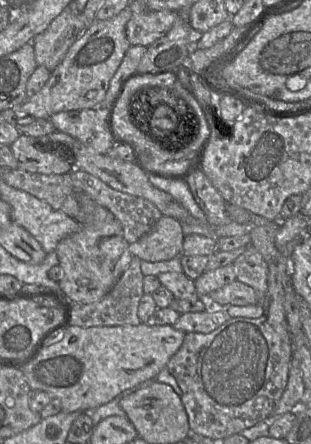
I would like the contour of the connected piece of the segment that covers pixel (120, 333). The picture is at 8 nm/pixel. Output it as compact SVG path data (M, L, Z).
M144 322L139 325L88 328L71 325L60 341L43 347L19 370L22 370L31 390L45 391L52 398L60 399L61 411L86 413L109 403L125 390L137 388L144 382L156 379L159 372L167 367L168 361L182 346L185 336L184 331L177 330L171 325L150 326Z

